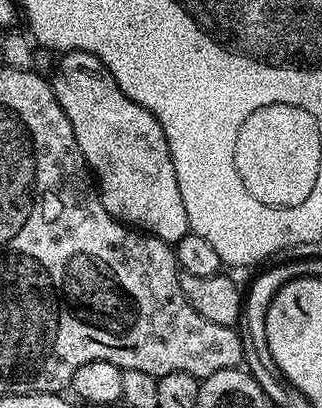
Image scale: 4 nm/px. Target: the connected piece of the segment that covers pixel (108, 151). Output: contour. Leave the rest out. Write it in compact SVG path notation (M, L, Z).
M87 52L65 53L53 70L52 83L56 102L60 102L60 110L64 110L68 122L72 122L76 146L80 146L100 189L104 210L129 227L158 236L165 244L177 246L180 238L184 238L190 231L190 223L188 210L184 210L184 198L180 198L180 186L176 182L170 147L158 119L144 110L144 106L132 102L132 98L128 98L128 94L116 86L116 78L112 78L104 62Z

